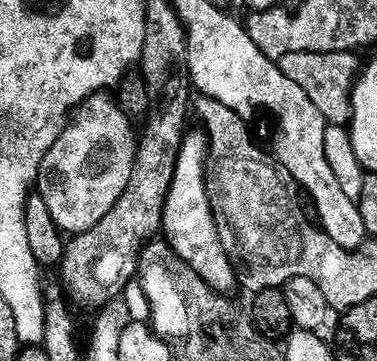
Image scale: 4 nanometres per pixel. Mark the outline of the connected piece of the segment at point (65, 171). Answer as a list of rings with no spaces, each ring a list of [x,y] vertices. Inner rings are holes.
[[[97,93],[84,100],[75,112],[74,118],[65,126],[63,133],[54,141],[50,153],[40,166],[38,195],[46,201],[46,209],[50,209],[50,217],[69,236],[80,235],[86,229],[94,229],[114,205],[126,193],[126,185],[130,185],[130,173],[136,160],[137,128],[132,128],[133,120],[120,107],[115,98],[107,99],[107,94]]]

